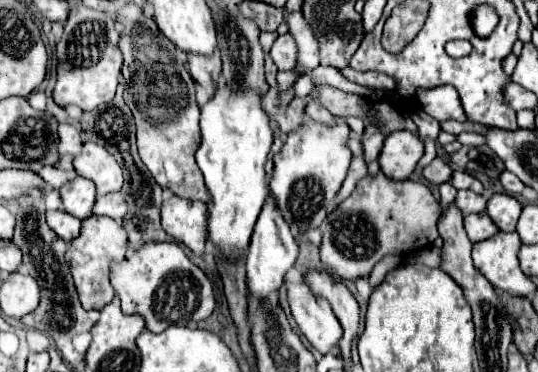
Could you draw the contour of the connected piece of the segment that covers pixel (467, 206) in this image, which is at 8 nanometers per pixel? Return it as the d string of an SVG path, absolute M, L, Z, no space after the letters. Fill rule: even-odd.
M459 190L455 196L455 206L463 212L463 214L473 214L473 212L483 212L485 210L485 196L479 196L471 190Z

